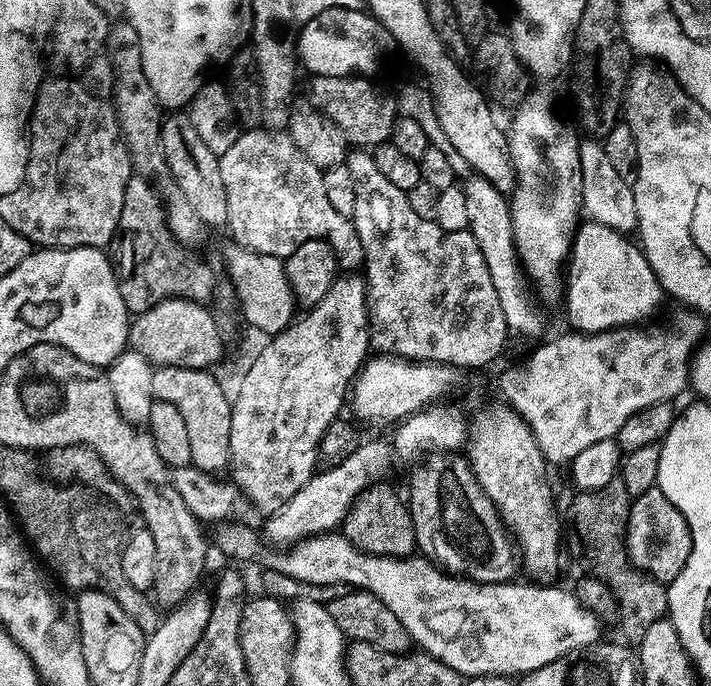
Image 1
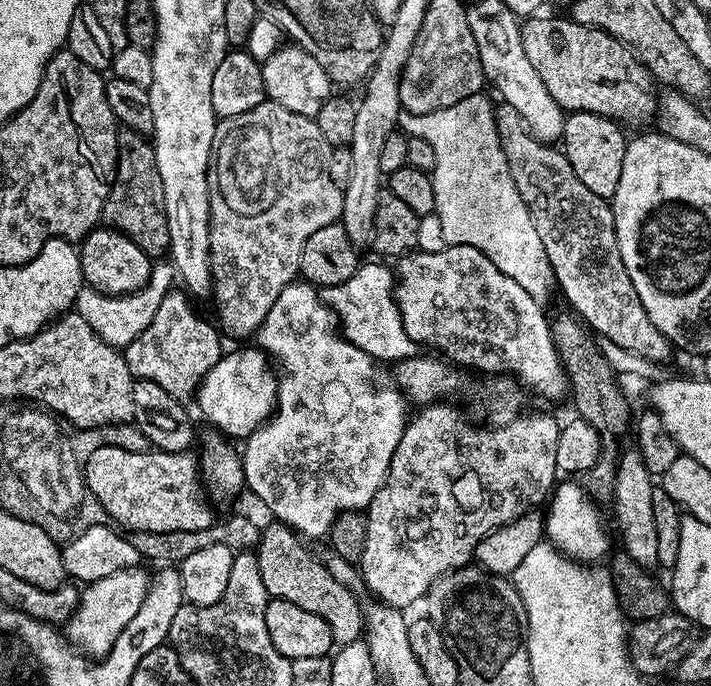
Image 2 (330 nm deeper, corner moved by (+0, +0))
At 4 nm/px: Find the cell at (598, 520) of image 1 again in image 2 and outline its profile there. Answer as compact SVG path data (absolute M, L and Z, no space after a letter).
M563 310L550 320L552 329L552 341L556 347L556 352L560 356L560 363L564 366L564 375L568 377L570 397L576 403L575 415L579 419L590 422L594 430L598 430L600 435L600 453L598 462L590 466L588 472L583 473L582 483L584 491L591 499L597 502L611 501L612 491L616 485L616 467L620 461L622 445L620 445L620 435L624 432L624 427L629 427L628 404L624 401L624 396L620 393L620 388L616 385L618 375L611 368L606 358L602 356L602 351L597 344L597 337L593 335L587 324L577 318L571 311Z

